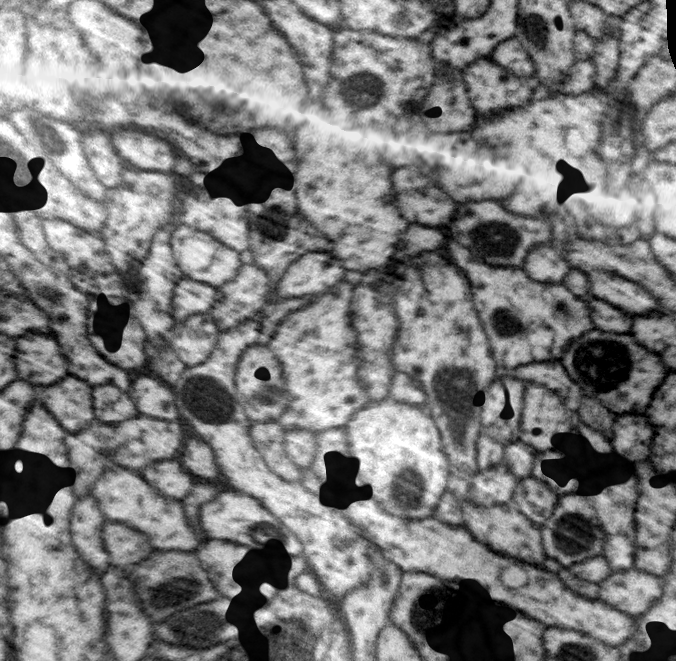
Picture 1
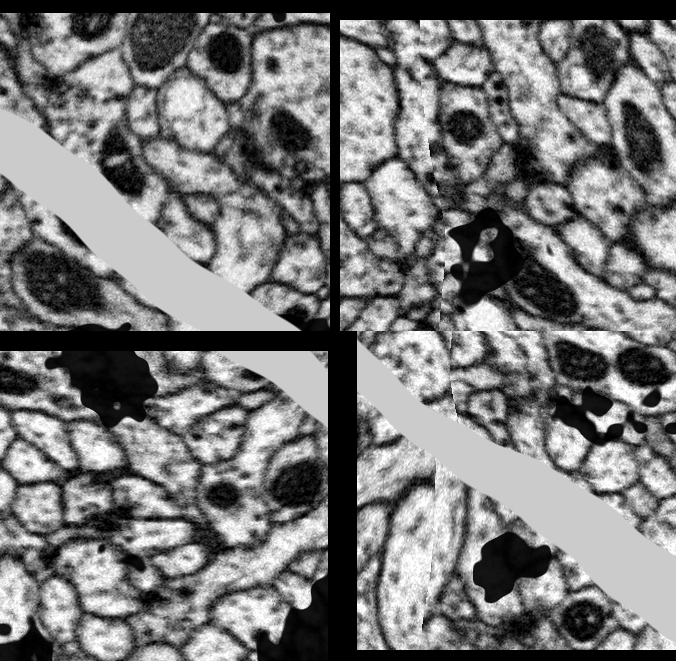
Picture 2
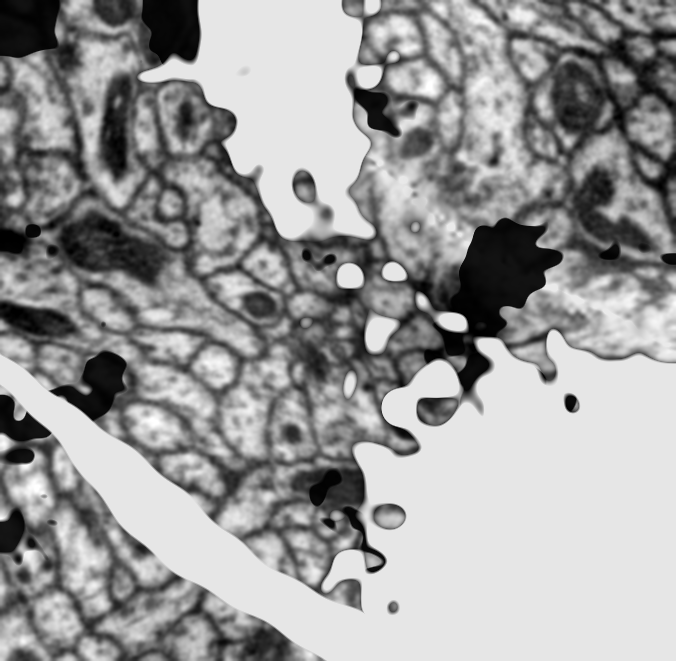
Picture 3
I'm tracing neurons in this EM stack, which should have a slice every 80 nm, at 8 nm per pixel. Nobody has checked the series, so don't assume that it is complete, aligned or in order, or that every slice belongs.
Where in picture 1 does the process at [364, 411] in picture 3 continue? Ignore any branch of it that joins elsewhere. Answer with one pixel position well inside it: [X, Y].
[313, 340]

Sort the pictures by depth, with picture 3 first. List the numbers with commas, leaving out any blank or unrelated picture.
3, 2, 1

